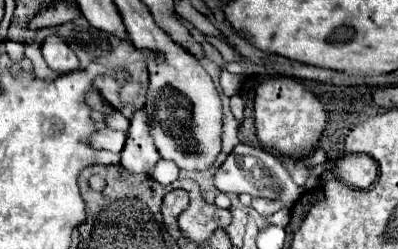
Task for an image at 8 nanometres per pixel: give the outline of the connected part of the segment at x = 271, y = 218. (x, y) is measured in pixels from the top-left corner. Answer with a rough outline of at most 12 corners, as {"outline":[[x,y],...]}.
{"outline":[[280,209],[278,213],[264,217],[272,225],[286,227],[290,211]]}

